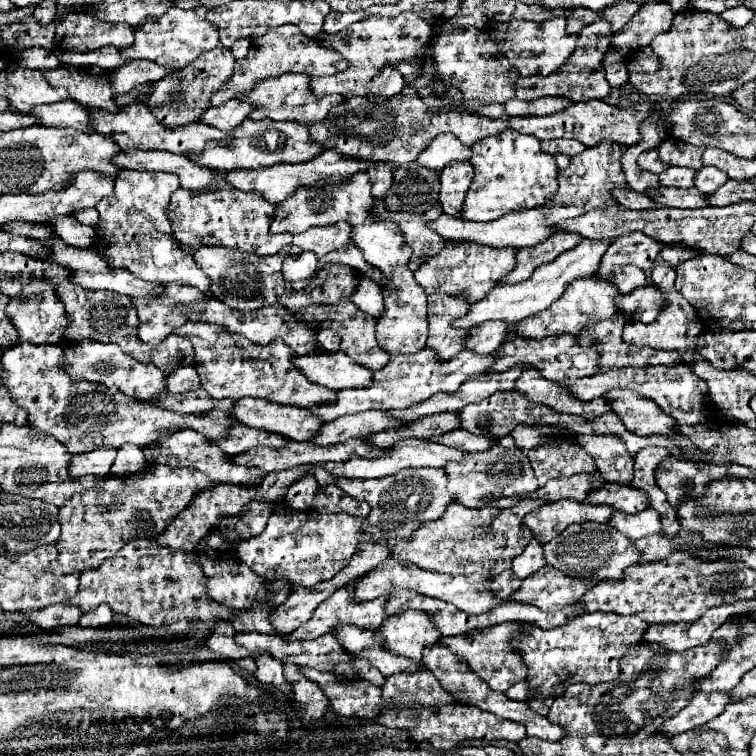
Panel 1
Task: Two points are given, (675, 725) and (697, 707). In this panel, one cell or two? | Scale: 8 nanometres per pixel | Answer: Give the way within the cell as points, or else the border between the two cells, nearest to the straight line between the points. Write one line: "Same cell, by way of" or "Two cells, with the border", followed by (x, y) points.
Same cell, by way of (685, 713)

